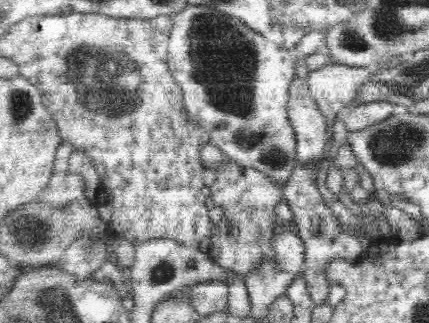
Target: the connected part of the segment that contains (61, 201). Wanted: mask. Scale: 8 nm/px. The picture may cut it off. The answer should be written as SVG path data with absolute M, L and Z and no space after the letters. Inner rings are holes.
M62 171L53 172L39 200L50 202L54 206L64 206L74 201L82 201L86 185L79 174Z

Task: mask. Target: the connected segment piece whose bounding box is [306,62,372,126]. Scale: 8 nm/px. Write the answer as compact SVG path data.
M332 62L324 68L309 72L307 85L312 98L323 112L329 126L337 116L350 108L350 102L356 98L362 87L370 83L370 67L358 67Z

